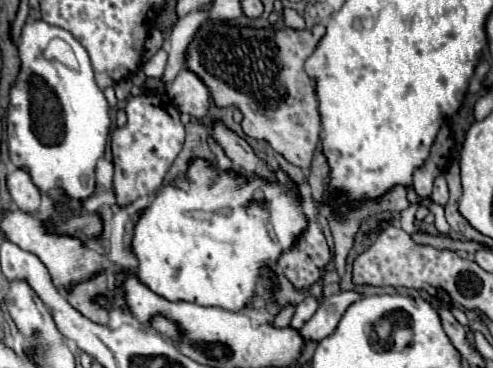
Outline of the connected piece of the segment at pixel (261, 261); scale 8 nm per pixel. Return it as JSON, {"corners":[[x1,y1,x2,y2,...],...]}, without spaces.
{"corners":[[192,160,186,178,190,190,180,190,168,184,142,212,132,240,134,254,140,262,136,274,150,290,166,300,188,300,226,310,244,310,256,294,258,276,268,274,268,264,276,264,278,254,288,250,294,244,294,238,306,228,298,196,296,192,284,194,286,190,278,182,266,184,254,176,246,176,246,186,234,186,230,174,222,174,204,160]]}

